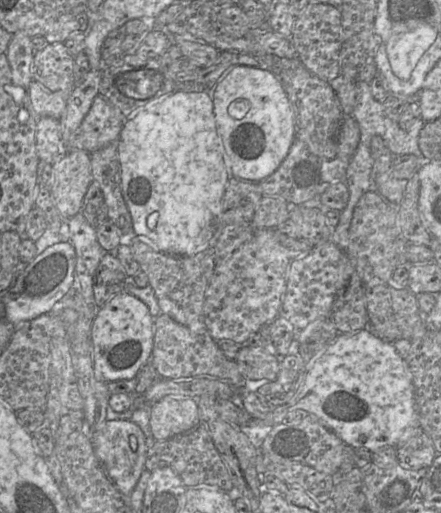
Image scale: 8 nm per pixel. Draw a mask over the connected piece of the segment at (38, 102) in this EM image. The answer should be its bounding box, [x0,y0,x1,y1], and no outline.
[28,80,71,120]

